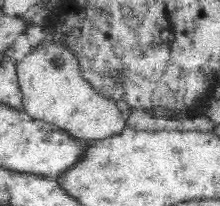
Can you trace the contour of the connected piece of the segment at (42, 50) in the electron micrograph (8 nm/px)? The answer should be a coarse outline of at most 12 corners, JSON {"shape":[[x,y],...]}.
{"shape":[[46,38],[16,62],[25,112],[77,138],[126,127],[76,52]]}

